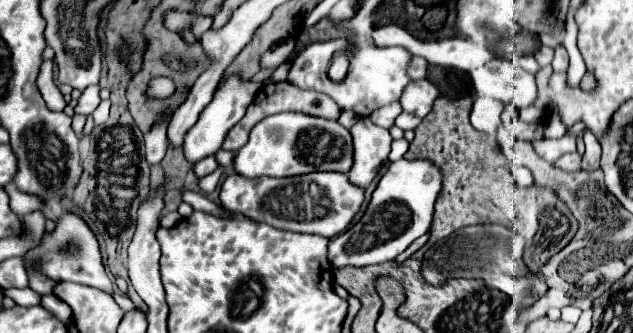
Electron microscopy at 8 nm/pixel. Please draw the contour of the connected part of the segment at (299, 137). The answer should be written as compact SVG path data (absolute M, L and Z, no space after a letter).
M301 112L273 114L261 120L249 136L249 142L235 154L235 170L241 176L299 176L309 172L349 172L353 166L353 138L337 120L309 116Z

